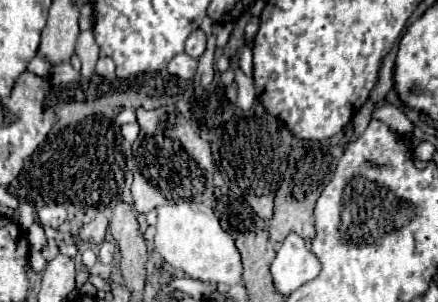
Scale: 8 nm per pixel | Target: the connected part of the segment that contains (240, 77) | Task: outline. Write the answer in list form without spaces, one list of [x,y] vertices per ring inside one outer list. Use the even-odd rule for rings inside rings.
[[[231,63],[231,65],[235,65],[235,83],[237,83],[237,107],[239,109],[243,109],[243,111],[247,111],[247,109],[251,109],[251,105],[253,105],[253,101],[255,101],[255,87],[253,87],[253,79],[249,79],[249,77],[245,77],[241,71],[239,71],[239,67],[237,67],[237,63]]]

